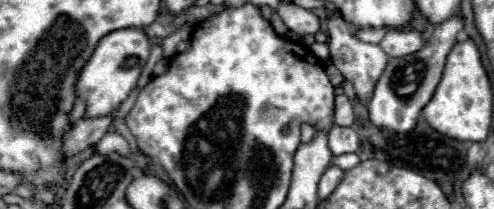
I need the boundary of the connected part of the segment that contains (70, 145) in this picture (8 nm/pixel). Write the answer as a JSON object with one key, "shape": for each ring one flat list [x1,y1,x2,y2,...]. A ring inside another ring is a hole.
{"shape":[[114,113,104,115,104,117,94,117,94,119,78,119,72,127,72,131,64,137,64,153,66,157,72,157,92,145,96,145,106,133,108,127,114,119]]}

